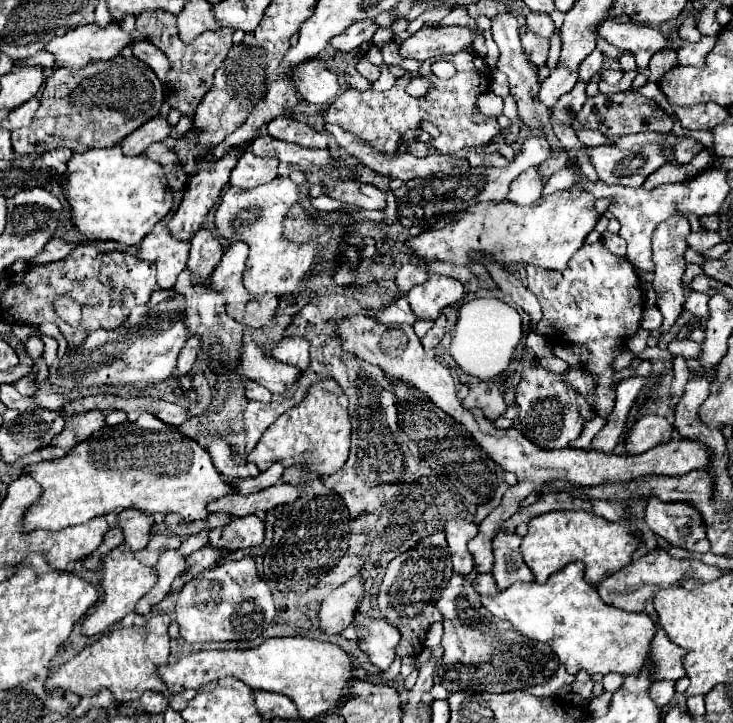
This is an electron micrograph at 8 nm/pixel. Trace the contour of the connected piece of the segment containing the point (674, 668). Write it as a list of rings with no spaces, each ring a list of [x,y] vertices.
[[[659,628],[651,642],[651,660],[655,662],[657,668],[655,680],[679,680],[681,676],[685,676],[683,658],[685,650],[671,642],[665,630]]]

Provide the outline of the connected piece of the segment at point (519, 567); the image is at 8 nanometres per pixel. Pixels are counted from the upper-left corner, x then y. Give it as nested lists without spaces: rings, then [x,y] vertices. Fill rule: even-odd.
[[[501,528],[493,538],[493,576],[497,580],[499,590],[505,590],[515,582],[533,582],[533,574],[521,558],[519,544],[521,536],[505,528]]]

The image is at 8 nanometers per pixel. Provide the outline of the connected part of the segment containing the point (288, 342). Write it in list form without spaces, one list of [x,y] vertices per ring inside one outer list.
[[[293,336],[293,338],[283,338],[271,352],[273,358],[277,358],[279,362],[291,364],[299,370],[305,370],[309,366],[309,342]]]

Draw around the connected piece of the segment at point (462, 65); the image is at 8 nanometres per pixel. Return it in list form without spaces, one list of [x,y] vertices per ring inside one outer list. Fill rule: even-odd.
[[[473,52],[451,54],[451,56],[447,56],[447,60],[451,60],[457,68],[457,74],[449,80],[441,80],[431,72],[431,64],[435,60],[429,58],[427,62],[421,64],[421,68],[415,74],[407,72],[387,92],[373,92],[373,90],[363,92],[363,90],[355,90],[355,88],[341,92],[333,104],[323,108],[323,112],[321,112],[323,120],[331,122],[331,124],[339,124],[341,128],[361,136],[365,142],[369,142],[371,146],[375,146],[377,150],[387,152],[387,154],[397,150],[397,144],[399,144],[399,138],[403,136],[403,132],[415,130],[419,126],[419,120],[431,120],[437,124],[441,134],[437,138],[433,138],[433,146],[441,154],[453,154],[463,148],[481,148],[481,146],[489,144],[501,132],[501,126],[499,126],[497,118],[493,118],[493,116],[485,116],[483,122],[473,120],[473,116],[479,112],[479,108],[477,108],[479,96],[489,90],[491,70],[485,64],[485,58],[481,58],[479,54],[473,54]],[[415,76],[423,76],[423,78],[431,80],[431,88],[427,90],[427,94],[423,98],[415,98],[415,96],[407,94],[407,90],[405,90],[407,84]]]

